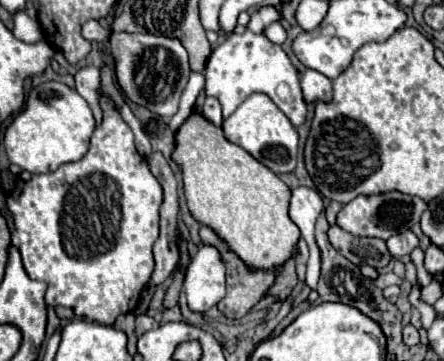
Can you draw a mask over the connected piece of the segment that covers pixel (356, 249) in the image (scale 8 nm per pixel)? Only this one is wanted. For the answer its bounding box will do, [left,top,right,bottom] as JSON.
[328,224,390,268]

